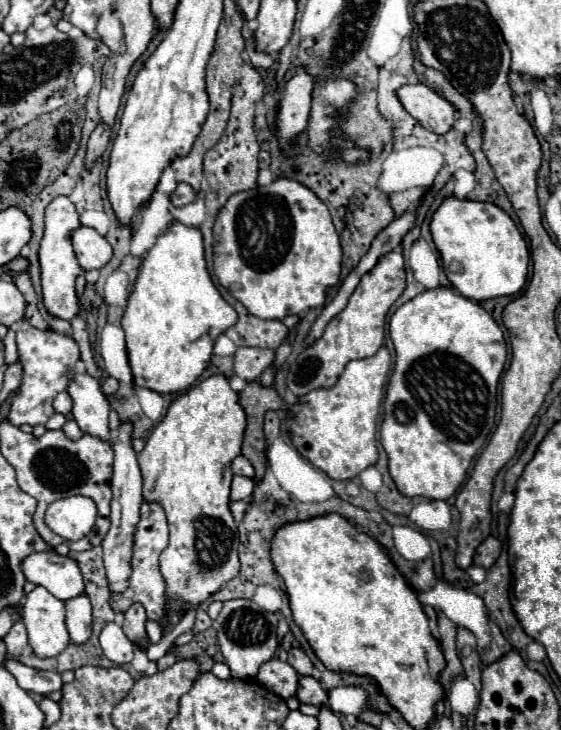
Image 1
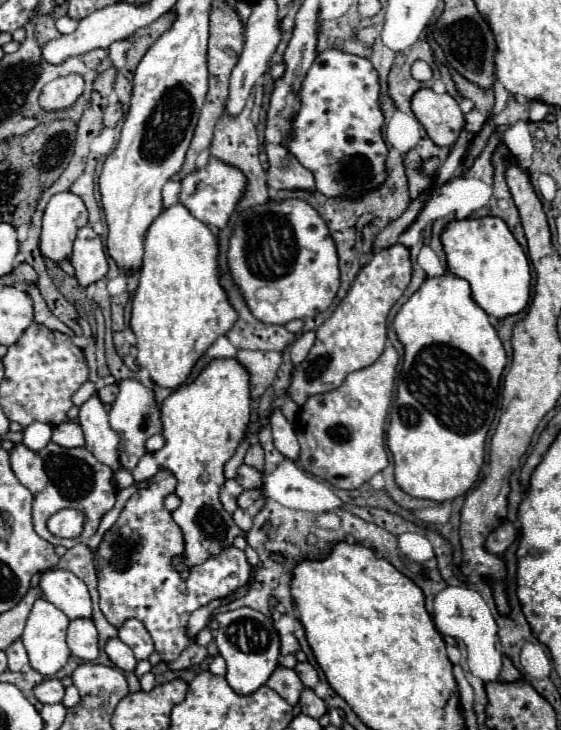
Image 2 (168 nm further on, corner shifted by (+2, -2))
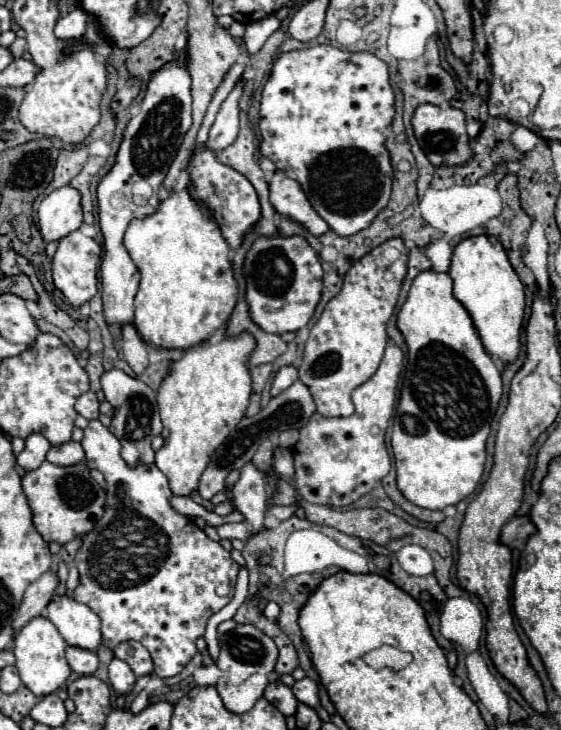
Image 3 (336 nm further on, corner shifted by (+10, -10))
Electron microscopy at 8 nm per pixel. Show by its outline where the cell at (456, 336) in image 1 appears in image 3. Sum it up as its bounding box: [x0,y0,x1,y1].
[392,270,502,510]

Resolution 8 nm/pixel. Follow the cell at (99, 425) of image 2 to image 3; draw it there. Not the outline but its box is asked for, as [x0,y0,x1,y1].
[72,420,238,678]

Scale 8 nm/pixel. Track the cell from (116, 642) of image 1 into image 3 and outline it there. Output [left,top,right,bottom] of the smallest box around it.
[108,658,136,696]

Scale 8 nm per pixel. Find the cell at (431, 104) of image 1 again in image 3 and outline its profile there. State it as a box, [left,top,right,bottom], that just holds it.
[412,104,474,166]

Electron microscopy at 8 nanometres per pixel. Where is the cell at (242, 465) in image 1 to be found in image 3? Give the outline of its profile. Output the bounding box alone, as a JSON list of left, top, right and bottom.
[232,462,270,534]

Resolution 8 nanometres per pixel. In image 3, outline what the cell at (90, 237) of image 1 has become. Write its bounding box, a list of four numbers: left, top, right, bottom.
[52,230,102,306]

